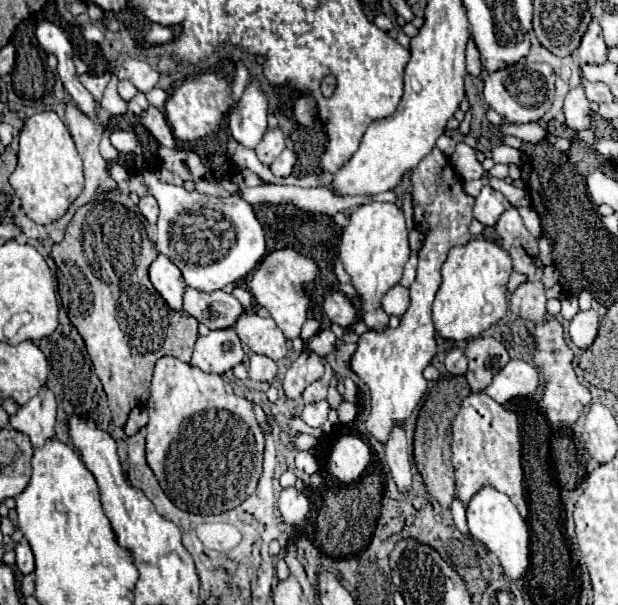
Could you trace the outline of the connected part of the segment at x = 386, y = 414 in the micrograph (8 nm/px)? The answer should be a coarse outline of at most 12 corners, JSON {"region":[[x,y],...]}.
{"region":[[434,149],[412,173],[426,233],[398,329],[366,331],[348,361],[370,389],[368,433],[388,443],[426,391],[432,301],[474,199]]}

